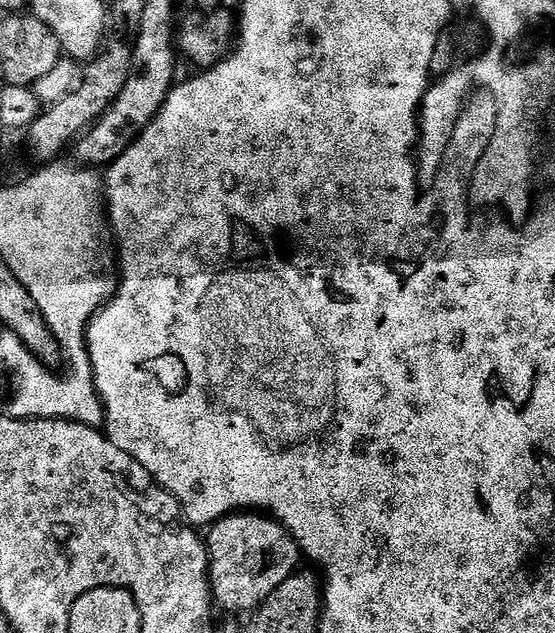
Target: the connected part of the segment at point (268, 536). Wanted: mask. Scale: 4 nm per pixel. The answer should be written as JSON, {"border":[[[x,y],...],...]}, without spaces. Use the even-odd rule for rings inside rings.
{"border":[[[241,510],[233,512],[231,516],[223,516],[207,529],[206,547],[208,550],[208,582],[212,585],[212,598],[217,609],[229,608],[232,612],[251,613],[259,608],[260,604],[286,578],[301,567],[302,553],[296,544],[296,539],[289,534],[278,521],[267,514],[255,510]]]}

